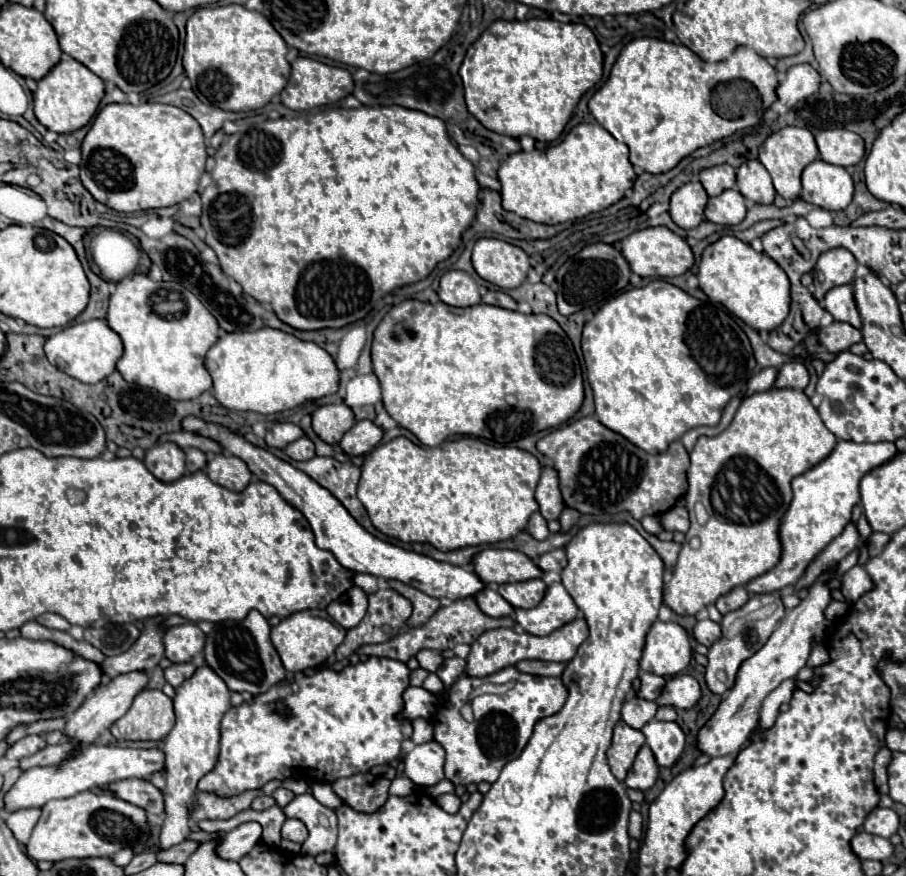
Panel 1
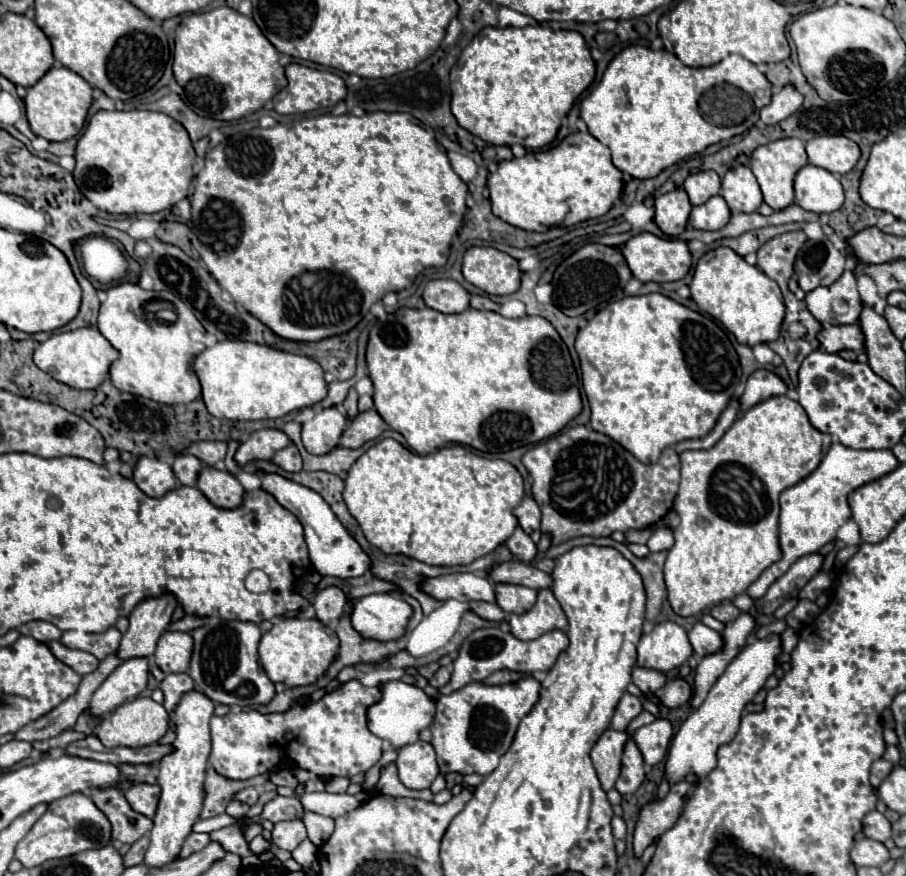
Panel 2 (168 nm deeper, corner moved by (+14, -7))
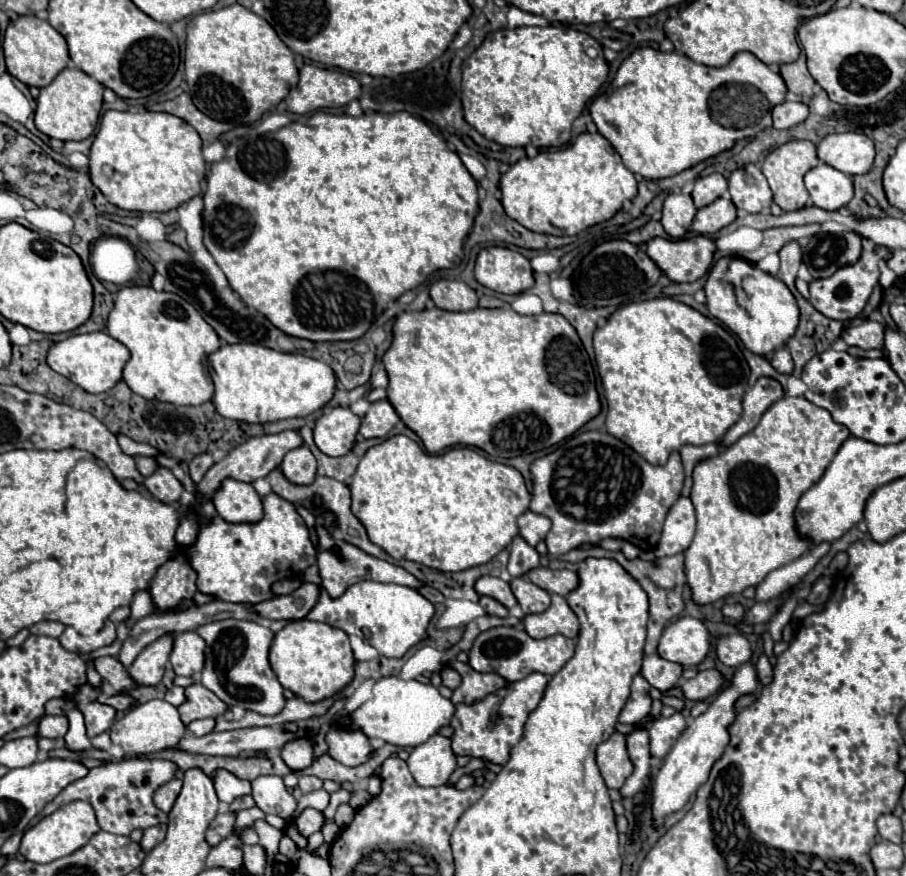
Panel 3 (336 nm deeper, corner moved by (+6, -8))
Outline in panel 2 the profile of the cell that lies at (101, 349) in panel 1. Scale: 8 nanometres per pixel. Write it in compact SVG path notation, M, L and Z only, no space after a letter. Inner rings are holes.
M77 328L61 334L53 334L49 340L41 342L35 348L35 364L43 372L47 372L57 382L63 382L71 388L97 388L109 374L109 366L113 360L117 360L119 352L109 344L109 340L95 328Z

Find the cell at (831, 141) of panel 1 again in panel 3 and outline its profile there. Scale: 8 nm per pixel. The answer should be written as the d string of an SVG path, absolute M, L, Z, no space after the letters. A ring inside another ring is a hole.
M833 133L817 145L817 157L847 175L863 175L873 165L875 145L861 133Z

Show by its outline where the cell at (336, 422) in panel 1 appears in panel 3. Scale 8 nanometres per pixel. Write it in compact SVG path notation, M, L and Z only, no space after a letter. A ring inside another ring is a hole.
M335 407L317 419L313 429L315 443L325 455L347 455L355 445L359 425L361 417L351 413L349 407Z

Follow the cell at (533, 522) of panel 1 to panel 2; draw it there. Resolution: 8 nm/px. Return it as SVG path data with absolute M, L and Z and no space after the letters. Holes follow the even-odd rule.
M517 526L515 532L509 536L507 546L509 546L509 550L513 552L513 556L515 556L517 560L521 560L521 562L531 562L533 556L537 554L537 548L535 548L533 540L529 538L529 534L527 534L521 526Z

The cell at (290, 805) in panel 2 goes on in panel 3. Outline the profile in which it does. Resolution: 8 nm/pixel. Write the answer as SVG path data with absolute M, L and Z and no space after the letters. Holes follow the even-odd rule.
M261 775L251 781L251 797L257 807L265 813L275 813L283 819L289 819L297 807L295 797L287 791L285 783L277 775Z

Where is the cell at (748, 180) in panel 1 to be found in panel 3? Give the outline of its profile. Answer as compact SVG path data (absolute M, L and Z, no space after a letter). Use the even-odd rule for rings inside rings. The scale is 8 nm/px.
M745 165L743 169L737 169L731 173L729 195L737 209L745 209L749 213L767 211L773 201L769 183L757 165ZM745 175L751 181L747 181Z

